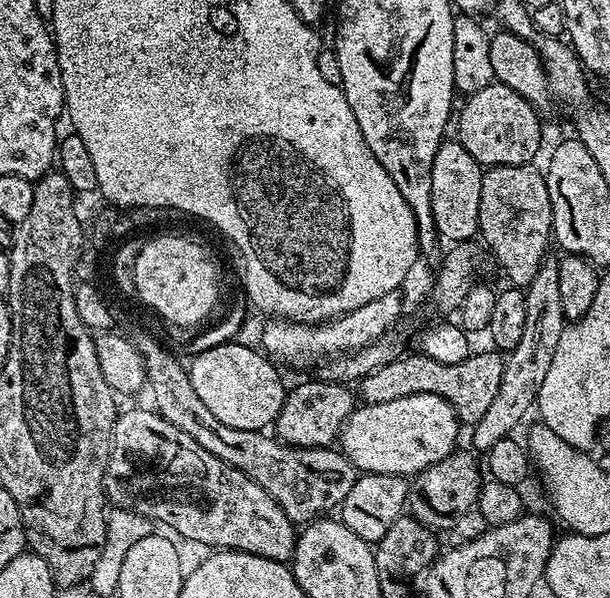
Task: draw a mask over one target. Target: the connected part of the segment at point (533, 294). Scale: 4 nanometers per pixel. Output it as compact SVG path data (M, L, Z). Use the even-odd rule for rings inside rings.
M546 258L534 274L534 282L530 282L524 292L526 298L526 327L518 346L507 353L504 369L500 372L500 385L488 404L484 413L479 413L472 432L471 447L477 453L486 454L494 446L494 442L502 442L502 438L512 436L515 428L524 420L524 415L533 411L538 390L542 390L542 382L550 371L550 361L554 359L554 349L558 346L558 338L562 338L566 327L562 310L562 293L558 291L558 259Z

